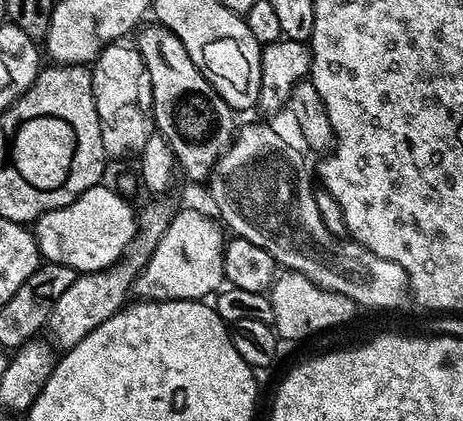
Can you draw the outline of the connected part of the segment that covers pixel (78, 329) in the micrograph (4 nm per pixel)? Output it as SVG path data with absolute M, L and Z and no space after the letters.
M153 200L150 206L136 211L137 234L131 240L131 244L125 249L123 257L118 262L111 264L105 270L96 270L93 274L78 273L73 283L66 288L63 296L55 300L55 304L49 313L47 323L47 338L58 351L70 350L83 336L87 336L103 320L115 316L122 306L126 305L127 297L133 289L133 281L143 272L143 268L151 260L163 232L167 232L171 210L161 203L161 200Z

